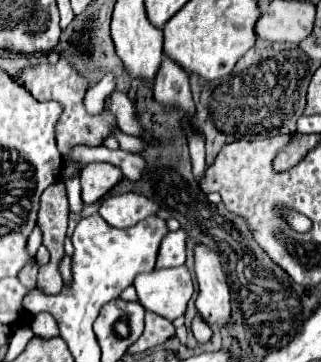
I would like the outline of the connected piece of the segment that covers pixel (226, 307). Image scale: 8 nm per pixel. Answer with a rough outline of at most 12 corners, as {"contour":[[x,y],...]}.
{"contour":[[194,250],[196,312],[208,326],[228,326],[230,290],[218,254]]}

